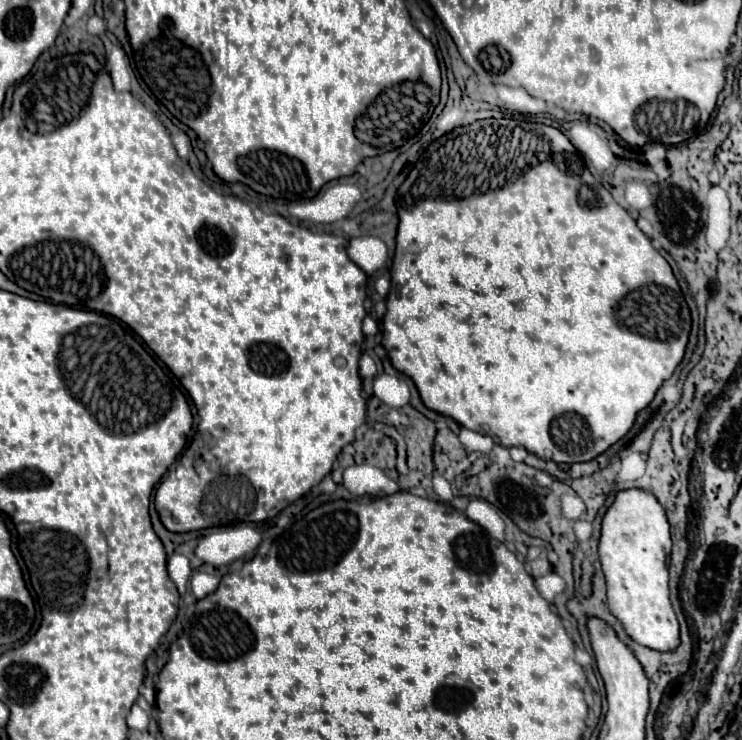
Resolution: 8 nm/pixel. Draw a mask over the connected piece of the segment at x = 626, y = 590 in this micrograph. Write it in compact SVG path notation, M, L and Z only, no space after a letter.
M640 489L620 491L602 519L602 537L598 545L608 587L608 609L622 623L632 641L660 653L680 645L680 625L668 593L666 561L670 549L670 525L656 497Z

